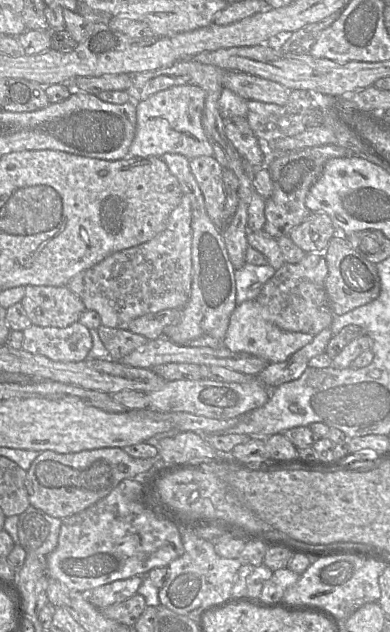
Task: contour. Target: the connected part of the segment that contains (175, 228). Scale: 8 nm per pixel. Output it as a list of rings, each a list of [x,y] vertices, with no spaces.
[[[183,195],[171,212],[164,231],[143,244],[113,253],[74,276],[66,286],[80,297],[87,310],[100,315],[102,325],[111,328],[128,329],[129,324],[140,316],[165,309],[182,309],[189,301],[193,280],[191,221],[191,201],[189,196]]]

